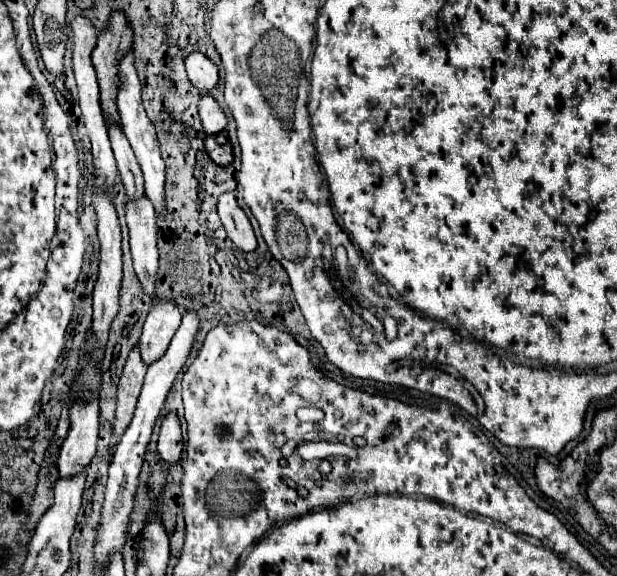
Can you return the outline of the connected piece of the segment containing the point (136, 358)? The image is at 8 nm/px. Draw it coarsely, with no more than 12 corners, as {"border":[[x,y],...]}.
{"border":[[135,345],[127,357],[117,393],[117,445],[133,419],[147,363]]}

